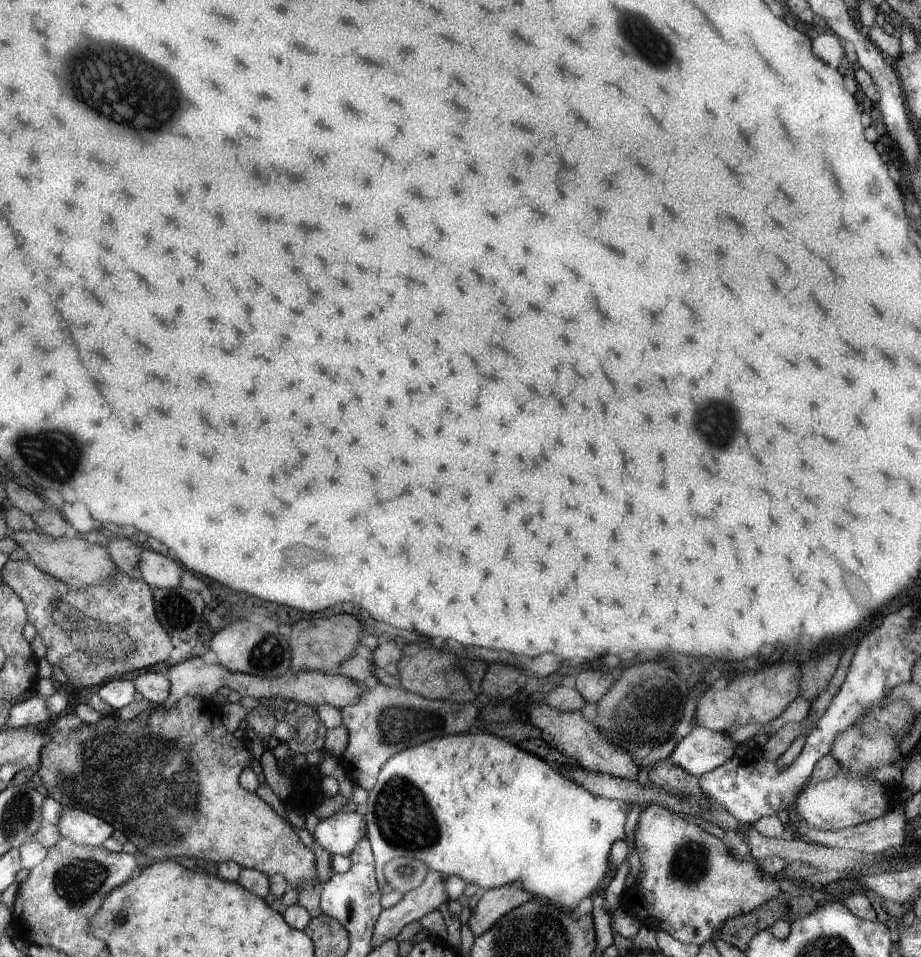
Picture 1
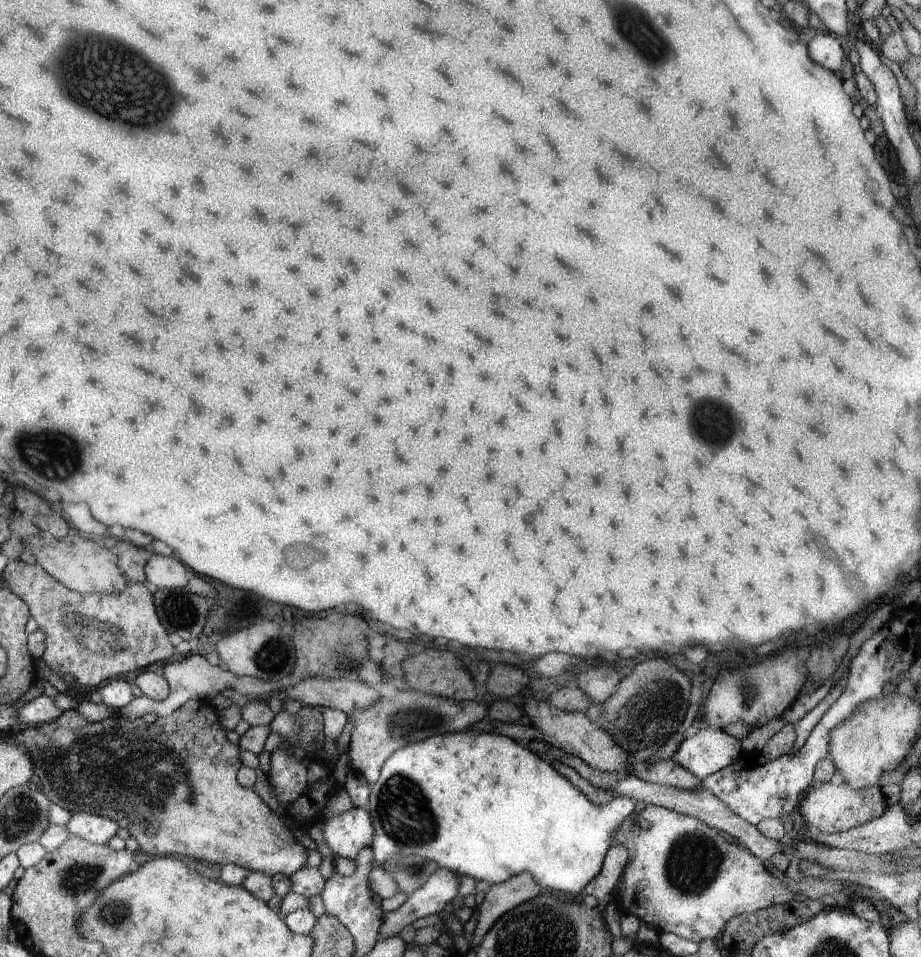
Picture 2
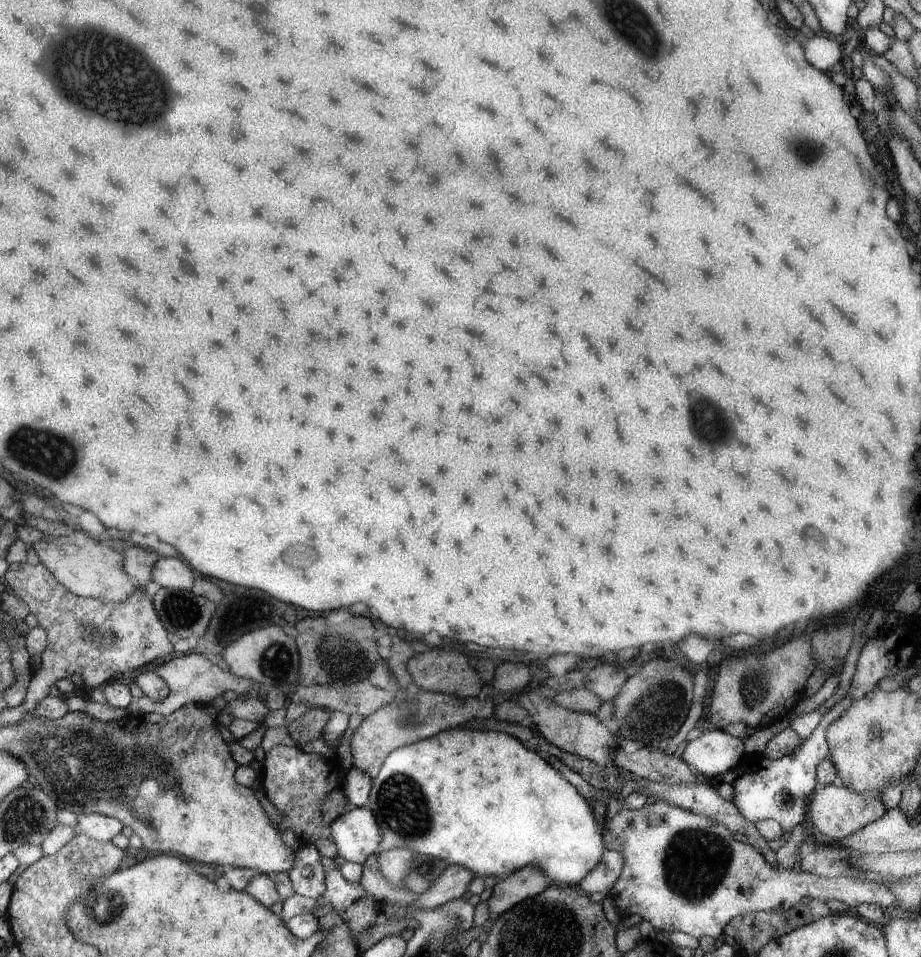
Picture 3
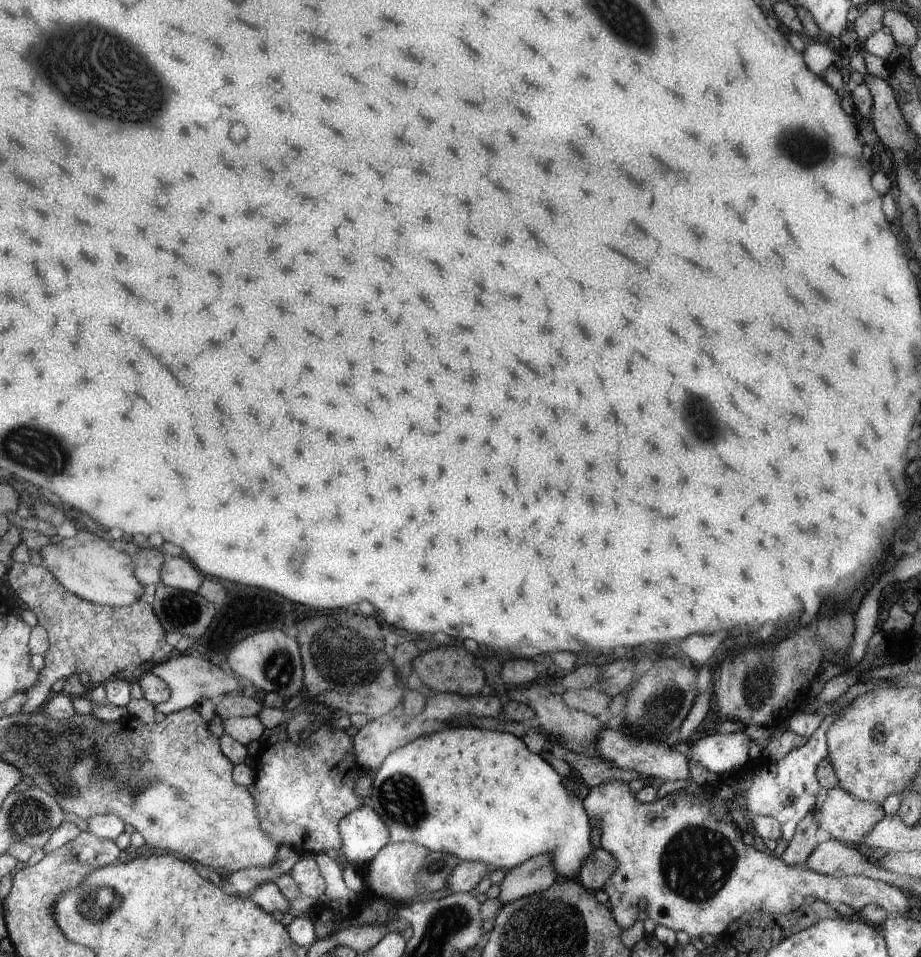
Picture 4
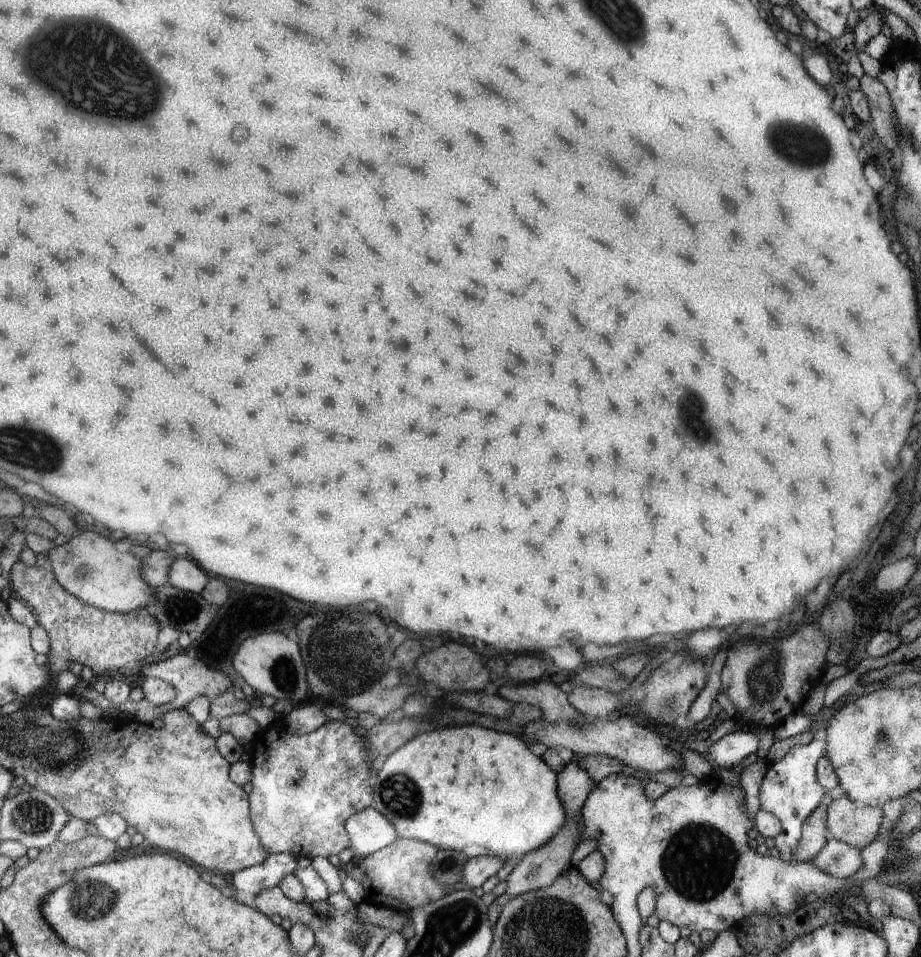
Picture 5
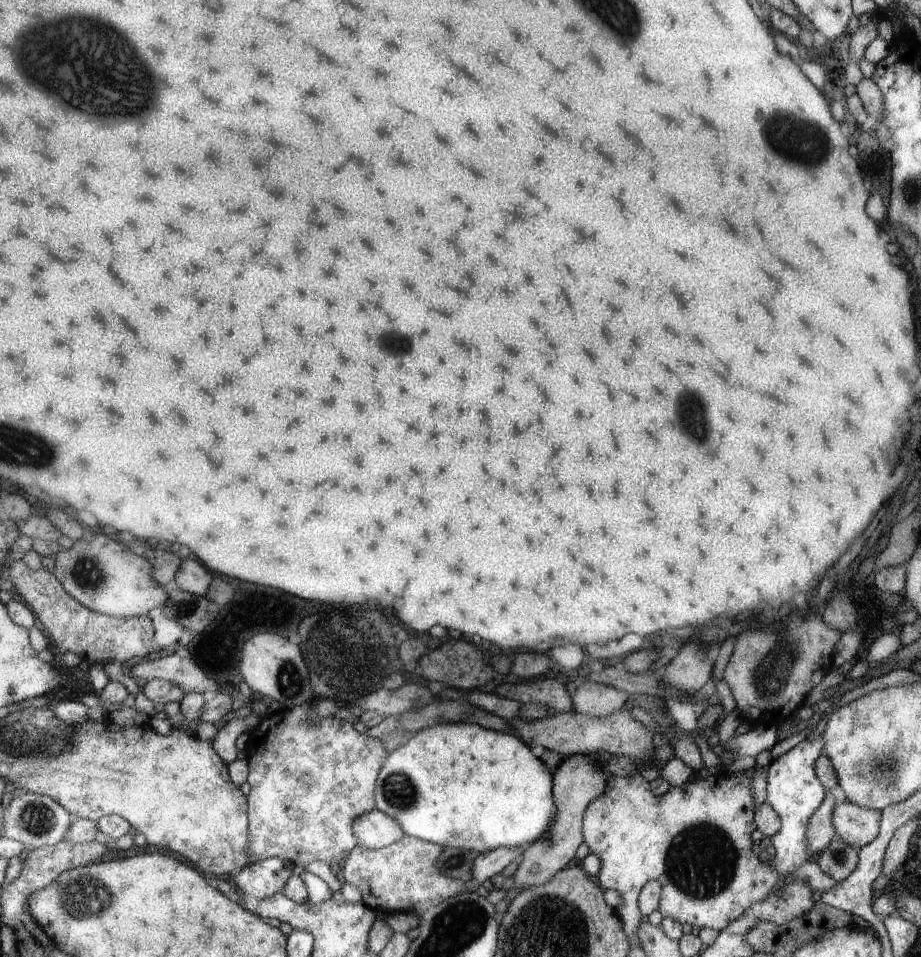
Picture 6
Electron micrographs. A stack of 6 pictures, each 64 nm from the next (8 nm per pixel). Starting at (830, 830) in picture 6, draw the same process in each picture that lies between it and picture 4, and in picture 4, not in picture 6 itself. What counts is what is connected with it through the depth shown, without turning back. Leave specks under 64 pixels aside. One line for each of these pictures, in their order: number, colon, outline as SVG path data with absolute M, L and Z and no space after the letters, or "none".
4: M817 812L807 814L799 824L797 824L797 832L793 834L793 838L789 840L785 852L779 856L779 860L783 860L787 866L803 866L807 862L807 856L813 852L813 848L817 846L815 842L815 830L819 828L817 822Z
5: M825 792L819 806L801 824L801 836L797 840L797 846L793 848L793 854L791 854L789 862L793 862L793 864L809 864L813 860L813 856L823 848L823 844L825 844L823 832L827 830L825 828L825 810L827 810L827 806L831 802L833 800Z

